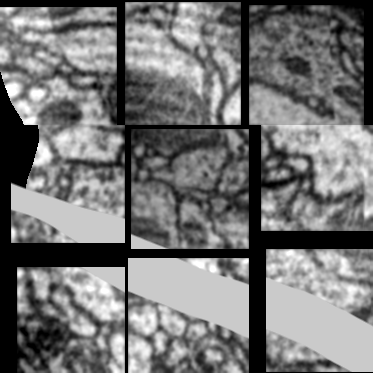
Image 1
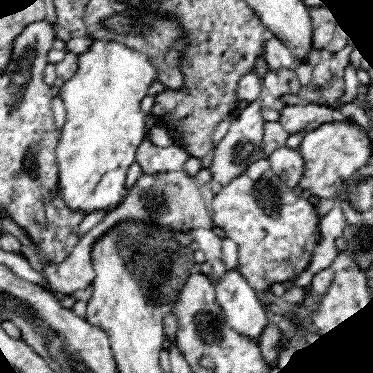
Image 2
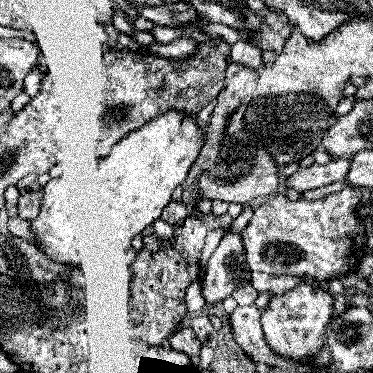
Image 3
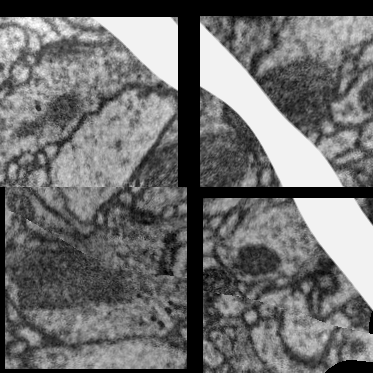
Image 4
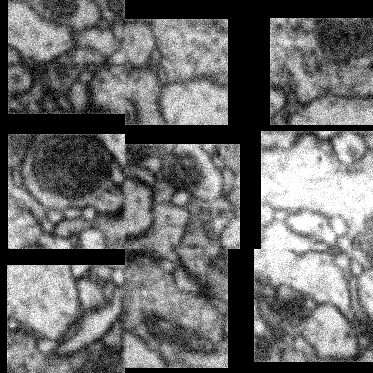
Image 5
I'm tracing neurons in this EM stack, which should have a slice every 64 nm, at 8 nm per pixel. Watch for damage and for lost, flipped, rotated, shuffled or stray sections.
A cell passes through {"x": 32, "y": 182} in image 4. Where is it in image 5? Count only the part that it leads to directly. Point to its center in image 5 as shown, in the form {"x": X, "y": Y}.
{"x": 90, "y": 296}

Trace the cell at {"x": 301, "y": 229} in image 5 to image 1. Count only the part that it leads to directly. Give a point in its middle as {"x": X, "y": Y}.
{"x": 36, "y": 69}

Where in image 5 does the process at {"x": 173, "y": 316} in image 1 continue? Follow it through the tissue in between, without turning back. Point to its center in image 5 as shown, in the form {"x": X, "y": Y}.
{"x": 162, "y": 192}

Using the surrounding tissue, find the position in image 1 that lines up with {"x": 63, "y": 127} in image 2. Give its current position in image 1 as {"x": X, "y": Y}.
{"x": 312, "y": 105}

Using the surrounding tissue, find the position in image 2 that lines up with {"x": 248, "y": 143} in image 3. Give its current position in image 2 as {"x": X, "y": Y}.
{"x": 151, "y": 225}

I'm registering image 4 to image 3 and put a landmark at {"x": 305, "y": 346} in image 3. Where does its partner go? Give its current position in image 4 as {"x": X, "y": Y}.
{"x": 316, "y": 358}

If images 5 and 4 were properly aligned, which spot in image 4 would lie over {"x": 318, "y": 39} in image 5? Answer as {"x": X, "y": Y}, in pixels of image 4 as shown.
{"x": 130, "y": 286}

